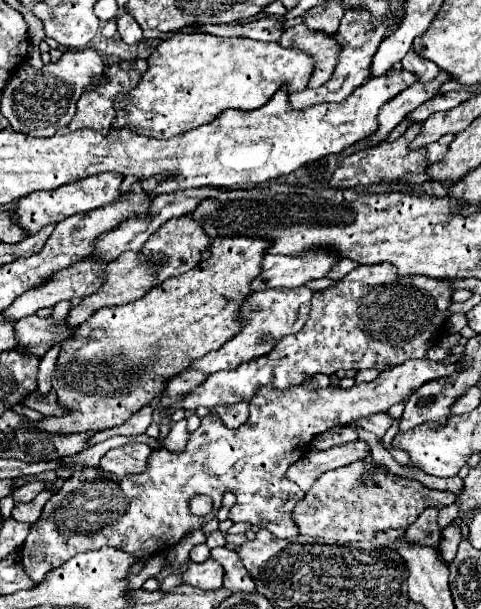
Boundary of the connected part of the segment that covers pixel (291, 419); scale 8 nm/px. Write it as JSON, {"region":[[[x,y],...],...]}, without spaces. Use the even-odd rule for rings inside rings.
{"region":[[[407,360],[395,368],[389,368],[387,372],[381,372],[373,382],[367,384],[355,384],[349,390],[343,388],[321,388],[319,392],[303,390],[301,386],[289,388],[287,392],[271,390],[271,388],[261,388],[255,398],[249,402],[249,420],[235,428],[229,430],[223,426],[219,416],[209,414],[201,420],[201,426],[191,432],[189,444],[185,446],[183,452],[169,452],[167,448],[153,450],[151,460],[147,460],[147,468],[141,474],[135,476],[111,476],[111,472],[103,472],[101,468],[81,468],[73,472],[69,480],[65,480],[63,488],[57,490],[47,504],[43,506],[41,518],[31,524],[29,536],[23,544],[21,550],[21,564],[27,572],[27,576],[39,584],[45,574],[51,568],[61,566],[67,562],[71,556],[77,552],[89,552],[89,550],[99,550],[101,546],[113,546],[119,548],[135,558],[145,558],[155,552],[163,552],[171,546],[175,546],[181,538],[185,538],[189,532],[205,526],[211,522],[221,508],[221,498],[223,492],[235,492],[237,501],[235,506],[229,511],[229,519],[233,523],[251,524],[257,528],[267,528],[275,536],[281,538],[293,538],[299,534],[299,528],[293,524],[293,508],[299,500],[303,500],[305,492],[291,480],[285,478],[285,472],[291,464],[295,464],[303,456],[303,446],[307,450],[309,442],[317,436],[323,434],[335,426],[347,426],[355,420],[367,418],[377,412],[387,412],[393,404],[407,400],[413,390],[417,390],[421,384],[429,380],[439,380],[455,372],[455,364],[441,364],[441,362],[431,362],[431,360]],[[195,494],[207,494],[213,498],[213,512],[207,516],[193,516],[187,508],[187,502]]]}

